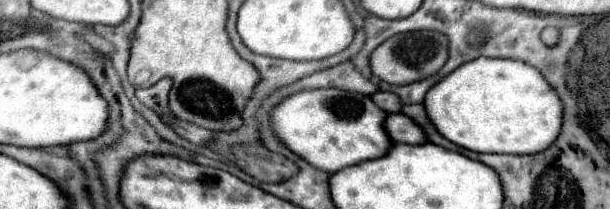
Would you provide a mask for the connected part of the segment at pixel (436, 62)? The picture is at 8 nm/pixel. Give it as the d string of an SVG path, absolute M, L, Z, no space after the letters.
M414 31L414 33L402 33L394 35L392 39L384 41L370 57L372 73L386 83L392 85L404 85L394 81L422 81L442 69L442 65L448 61L448 37L438 31Z

